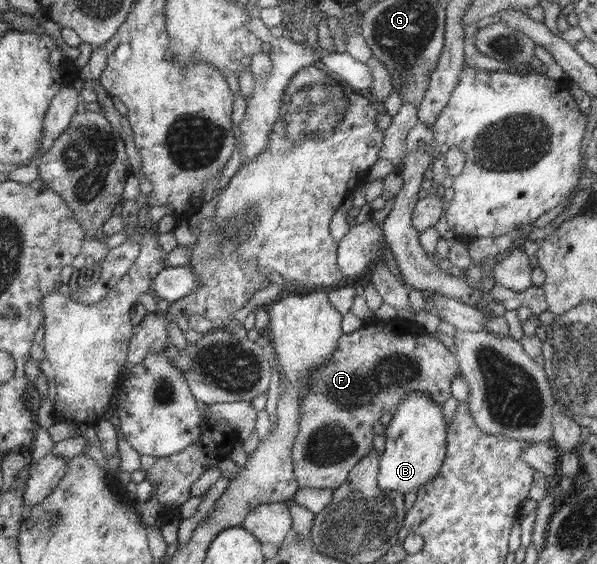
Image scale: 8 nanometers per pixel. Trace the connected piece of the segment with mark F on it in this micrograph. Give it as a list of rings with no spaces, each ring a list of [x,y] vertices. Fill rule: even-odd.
[[[386,320],[376,326],[344,333],[335,353],[317,367],[308,378],[306,392],[300,398],[301,421],[293,446],[295,479],[300,487],[337,489],[346,483],[350,470],[373,448],[373,424],[385,412],[393,414],[400,402],[412,392],[426,392],[442,408],[451,395],[451,382],[459,372],[458,358],[445,346],[427,334],[394,334]]]

